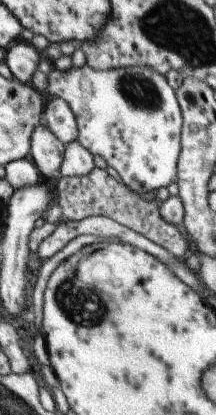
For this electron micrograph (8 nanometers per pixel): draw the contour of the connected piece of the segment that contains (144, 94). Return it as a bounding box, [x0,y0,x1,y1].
[44,64,182,193]

